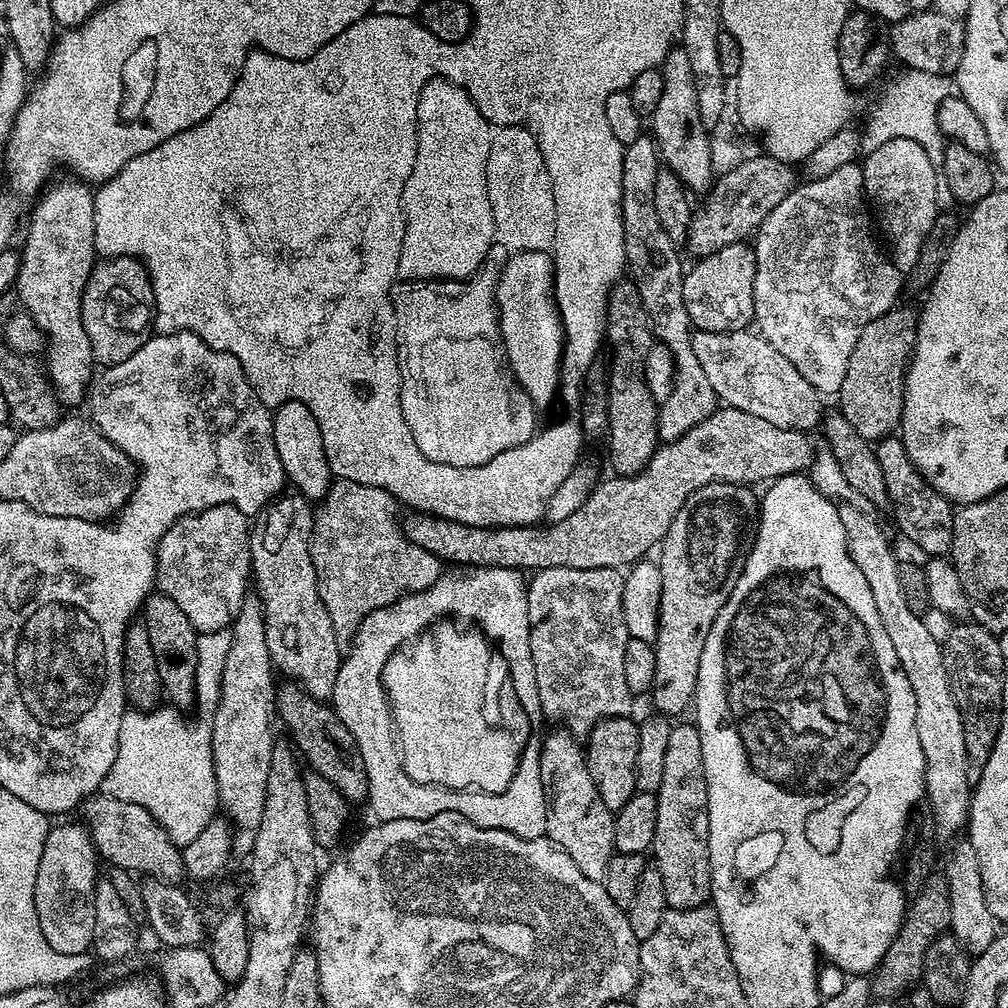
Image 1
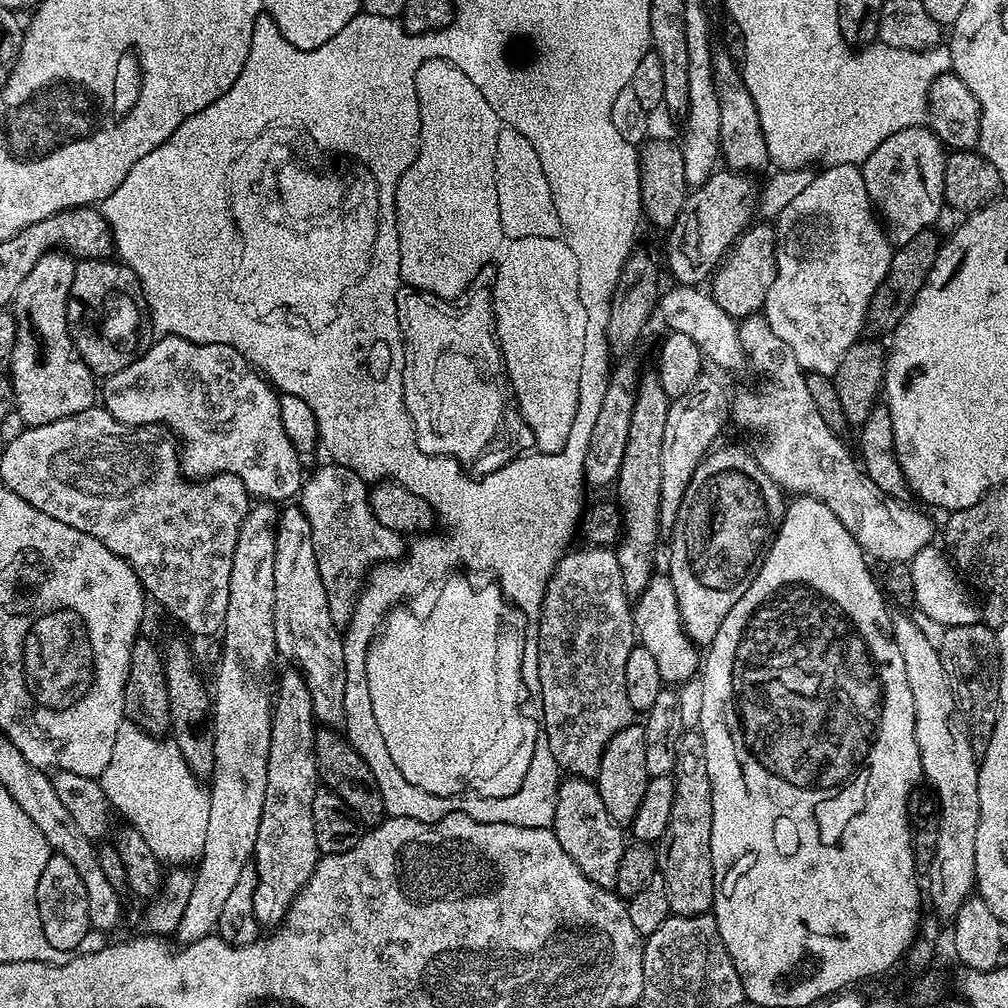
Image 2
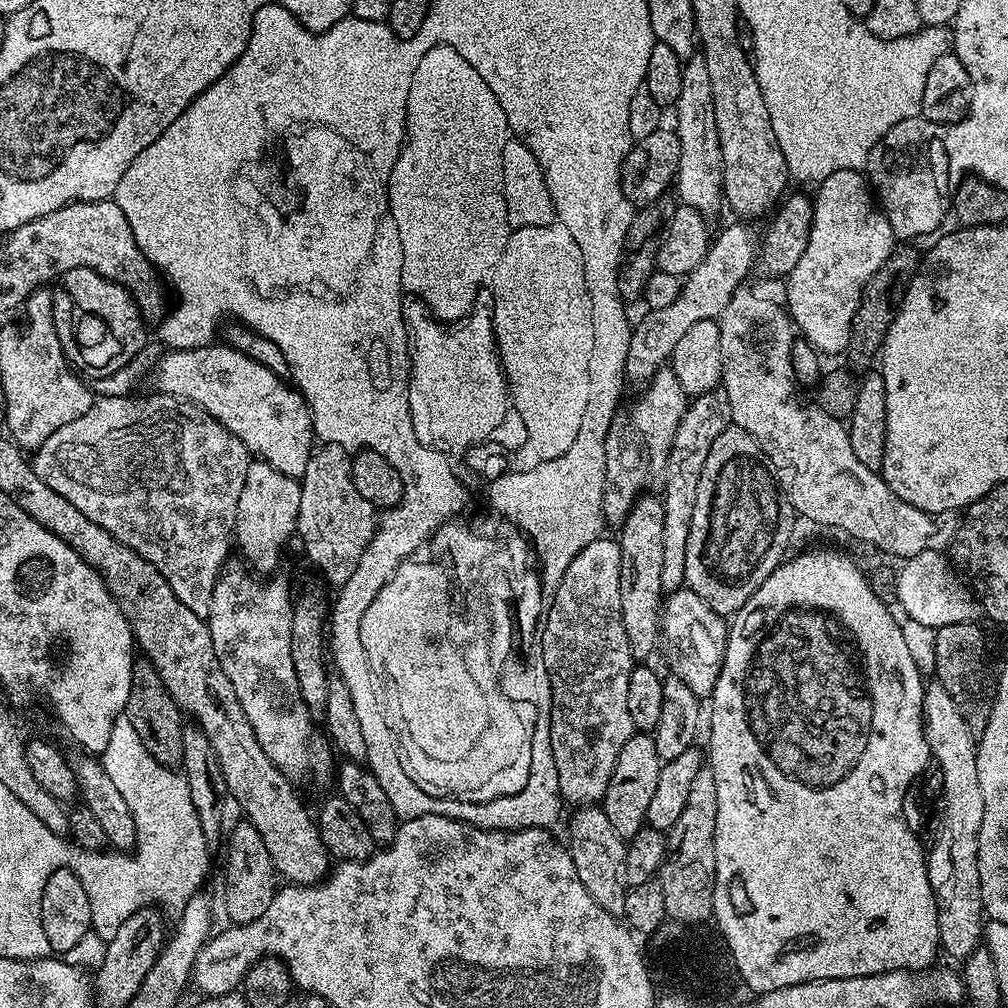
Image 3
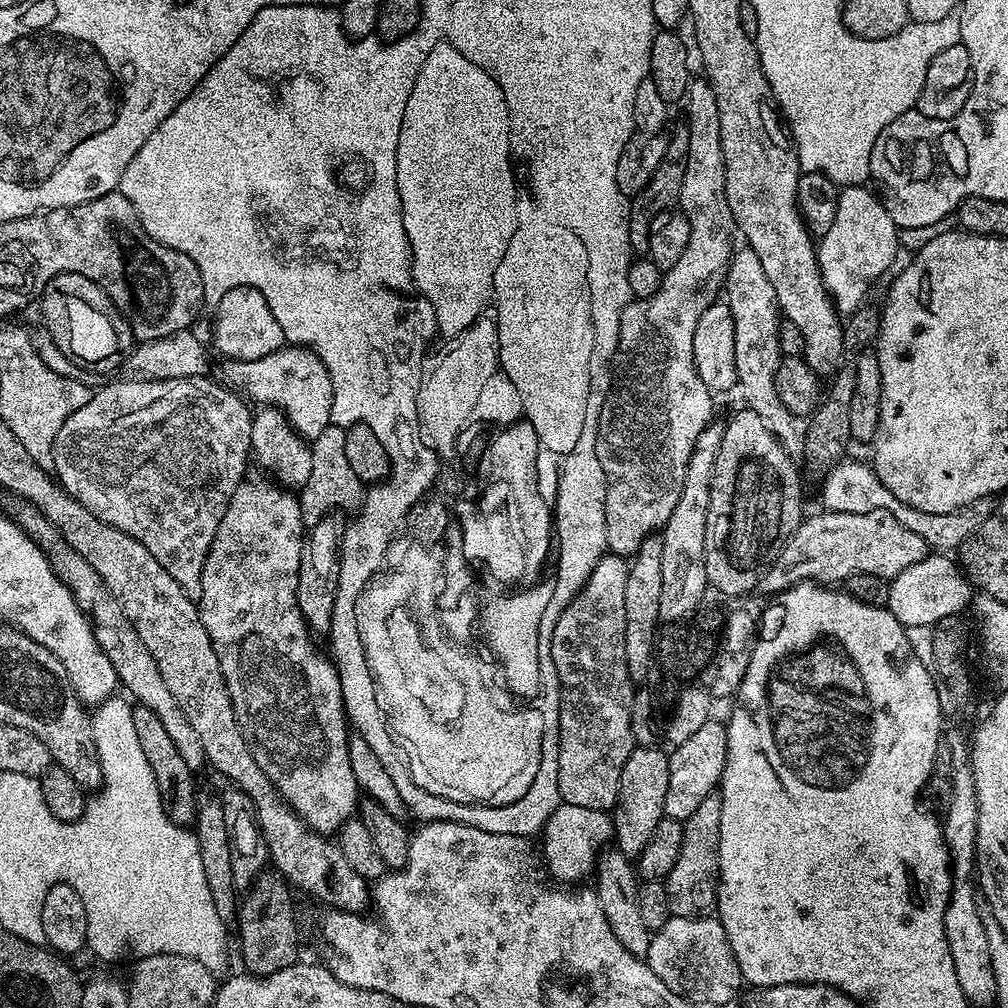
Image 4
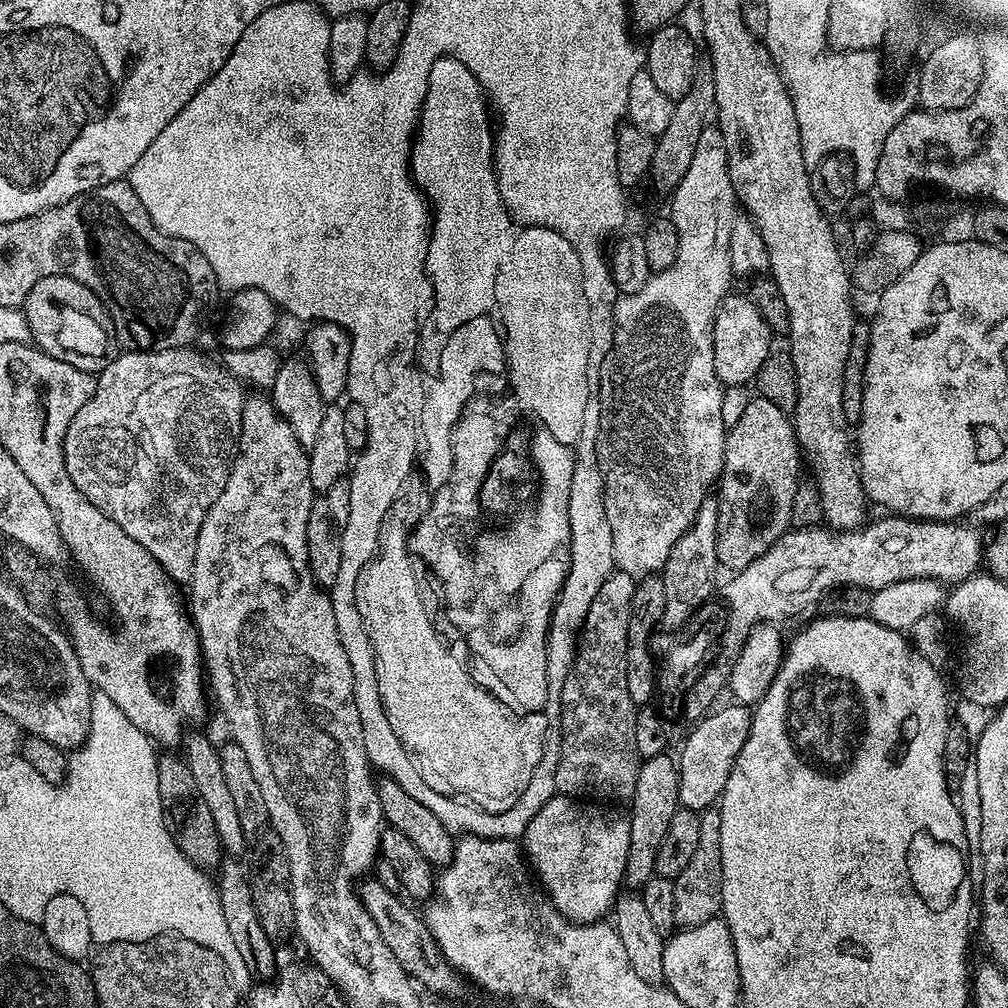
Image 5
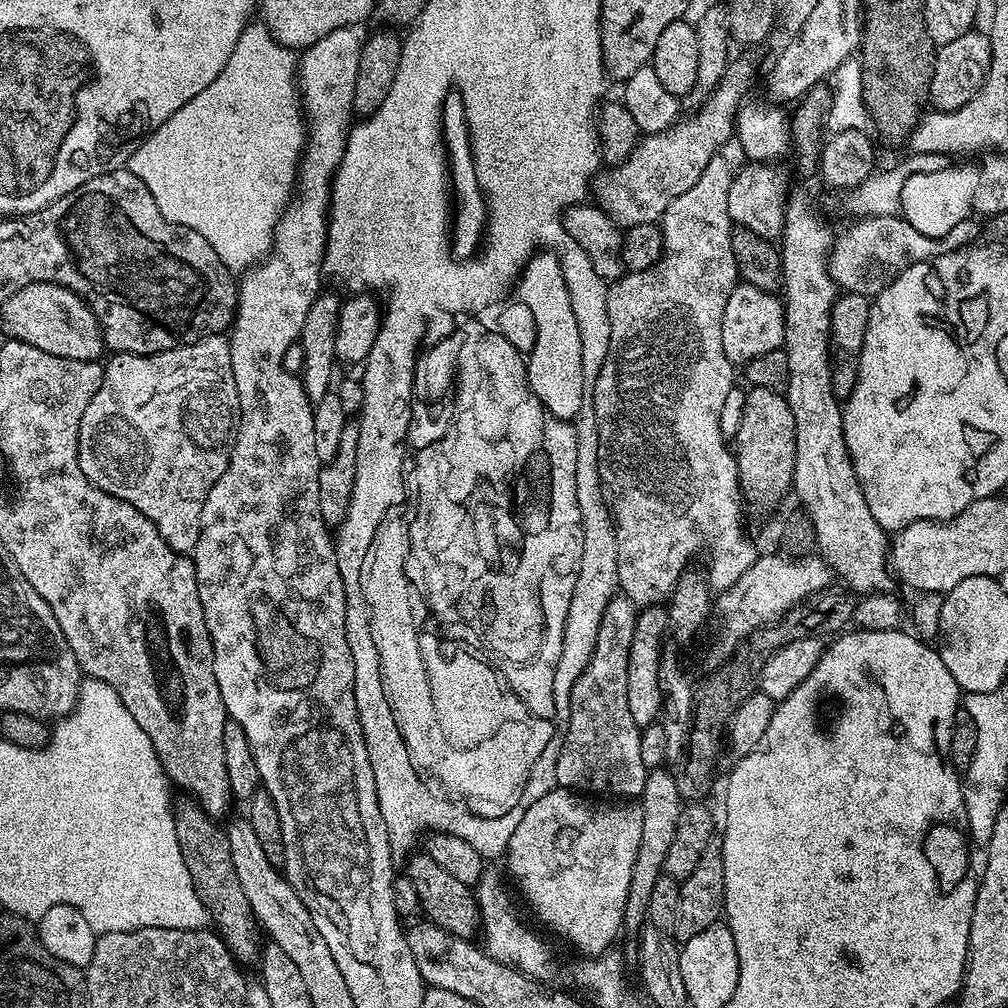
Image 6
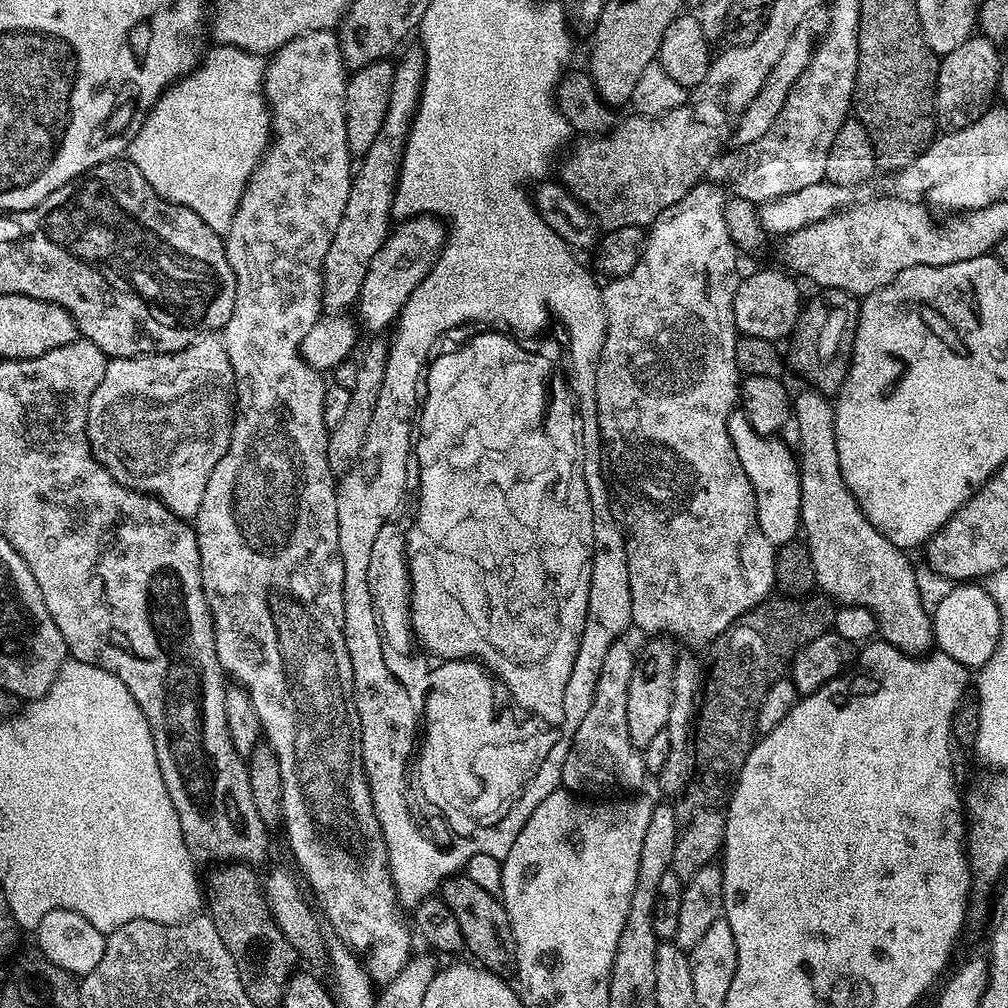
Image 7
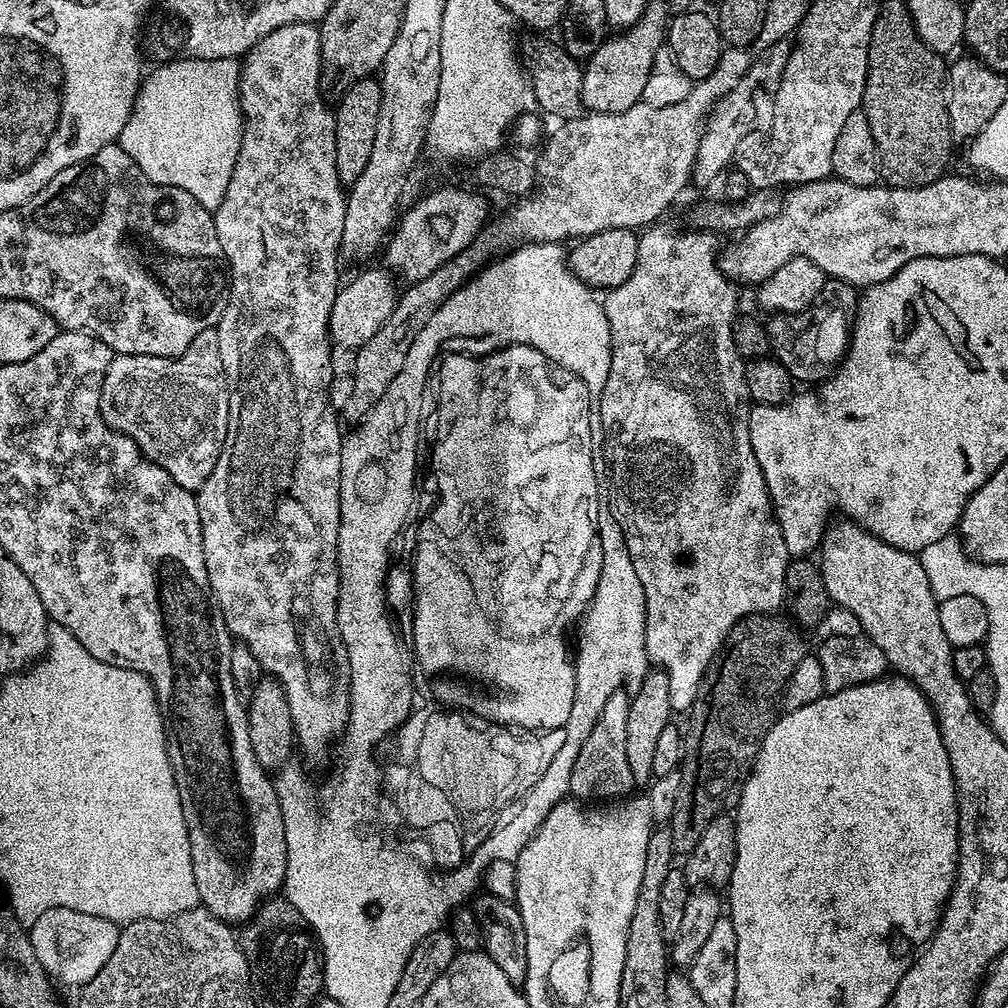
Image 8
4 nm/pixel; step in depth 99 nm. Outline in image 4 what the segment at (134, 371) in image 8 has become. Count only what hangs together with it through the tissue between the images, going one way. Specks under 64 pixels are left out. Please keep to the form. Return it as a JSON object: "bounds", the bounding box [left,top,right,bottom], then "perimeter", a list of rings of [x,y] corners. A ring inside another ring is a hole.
{"bounds":[52,375,254,601],"perimeter":[[[207,375],[184,377],[177,380],[129,379],[116,380],[113,384],[106,385],[105,388],[97,387],[93,391],[92,397],[86,402],[86,406],[82,406],[82,410],[74,410],[74,414],[70,414],[70,418],[66,418],[66,422],[62,422],[62,430],[58,430],[56,441],[52,447],[54,476],[60,487],[65,488],[75,500],[82,502],[82,506],[90,509],[99,520],[130,534],[138,542],[142,542],[142,546],[146,546],[146,550],[150,550],[150,554],[154,554],[154,558],[158,558],[158,562],[166,570],[166,574],[170,574],[170,578],[174,578],[174,582],[178,582],[178,586],[182,586],[185,594],[191,600],[199,601],[202,594],[202,566],[206,566],[206,554],[214,542],[214,534],[226,514],[234,490],[238,490],[238,486],[245,479],[244,471],[248,468],[248,460],[250,464],[252,451],[250,434],[252,433],[254,412],[253,409],[247,408],[249,405],[235,391],[221,383],[215,384]]]}

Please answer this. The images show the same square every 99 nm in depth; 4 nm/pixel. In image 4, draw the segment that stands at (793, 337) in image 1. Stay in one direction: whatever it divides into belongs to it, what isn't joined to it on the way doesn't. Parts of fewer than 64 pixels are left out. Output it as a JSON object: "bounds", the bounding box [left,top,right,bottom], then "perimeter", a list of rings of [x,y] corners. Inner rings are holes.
{"bounds":[816,186,899,318],"perimeter":[[[844,186],[838,192],[838,214],[834,226],[819,237],[816,257],[828,295],[841,317],[847,318],[865,303],[868,287],[896,260],[899,246],[894,218],[884,208],[879,195],[868,186]]]}

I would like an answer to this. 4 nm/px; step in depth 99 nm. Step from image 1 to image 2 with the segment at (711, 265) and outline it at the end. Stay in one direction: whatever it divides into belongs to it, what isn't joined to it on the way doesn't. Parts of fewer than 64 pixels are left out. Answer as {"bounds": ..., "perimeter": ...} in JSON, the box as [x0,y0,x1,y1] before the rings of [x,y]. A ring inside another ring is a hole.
{"bounds":[710,222,776,318],"perimeter":[[[758,222],[744,230],[711,277],[710,295],[726,314],[743,318],[763,309],[770,282],[776,273],[776,234],[767,223]]]}

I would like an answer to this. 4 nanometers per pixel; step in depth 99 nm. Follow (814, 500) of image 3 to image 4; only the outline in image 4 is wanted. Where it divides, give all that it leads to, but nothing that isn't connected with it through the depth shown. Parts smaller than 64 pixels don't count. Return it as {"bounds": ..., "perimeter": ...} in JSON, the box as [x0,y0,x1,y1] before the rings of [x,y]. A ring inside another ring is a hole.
{"bounds":[723,246,996,550],"perimeter":[[[747,246],[737,247],[733,251],[723,280],[728,287],[726,303],[736,320],[734,362],[738,392],[744,395],[743,403],[753,408],[766,421],[777,440],[788,449],[789,453],[799,453],[802,448],[802,436],[798,428],[796,432],[797,421],[786,410],[786,406],[782,406],[776,389],[776,375],[782,359],[779,342],[782,313],[780,304],[776,301],[774,286],[770,278],[766,278],[766,270],[758,254],[754,254],[754,250]],[[845,458],[830,468],[821,484],[824,484],[820,488],[820,500],[824,503],[821,505],[827,511],[845,512],[846,514],[885,512],[896,518],[898,522],[902,522],[902,526],[906,526],[906,530],[914,530],[914,534],[918,534],[918,538],[925,540],[929,549],[932,550],[959,549],[960,545],[966,542],[966,538],[970,538],[970,534],[974,534],[974,530],[978,530],[978,526],[982,526],[982,522],[986,522],[986,518],[990,518],[990,514],[996,508],[996,500],[993,497],[983,496],[973,504],[967,504],[946,514],[926,514],[922,510],[914,510],[910,506],[898,502],[898,498],[894,498],[894,494],[890,494],[890,490],[886,490],[886,486],[882,486],[871,463],[859,464],[858,461],[851,460],[851,458]]]}

